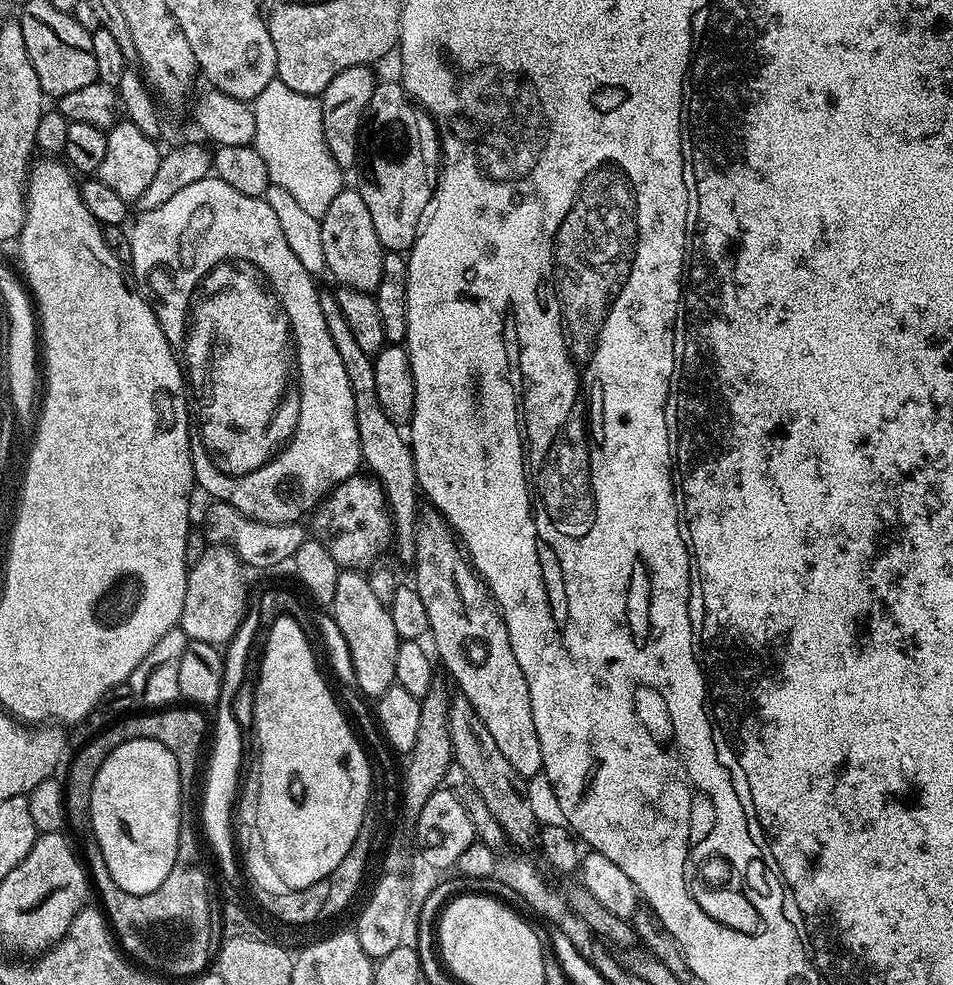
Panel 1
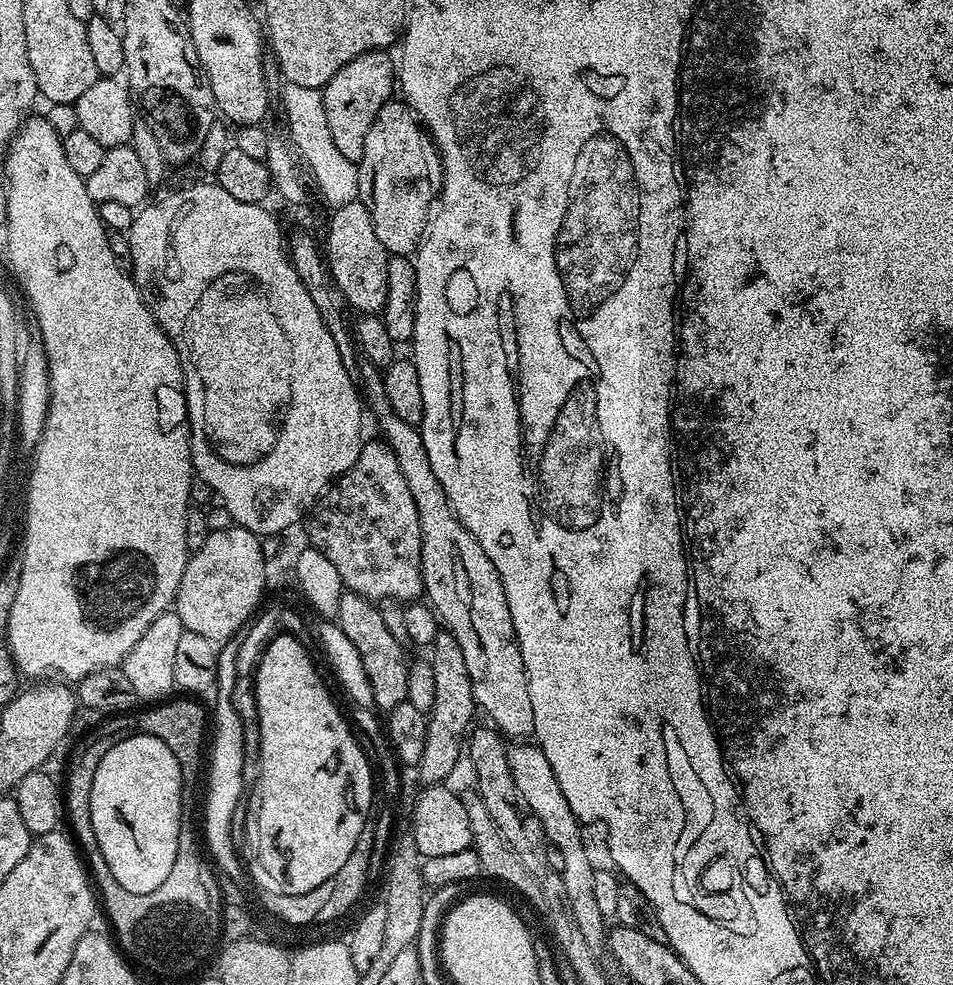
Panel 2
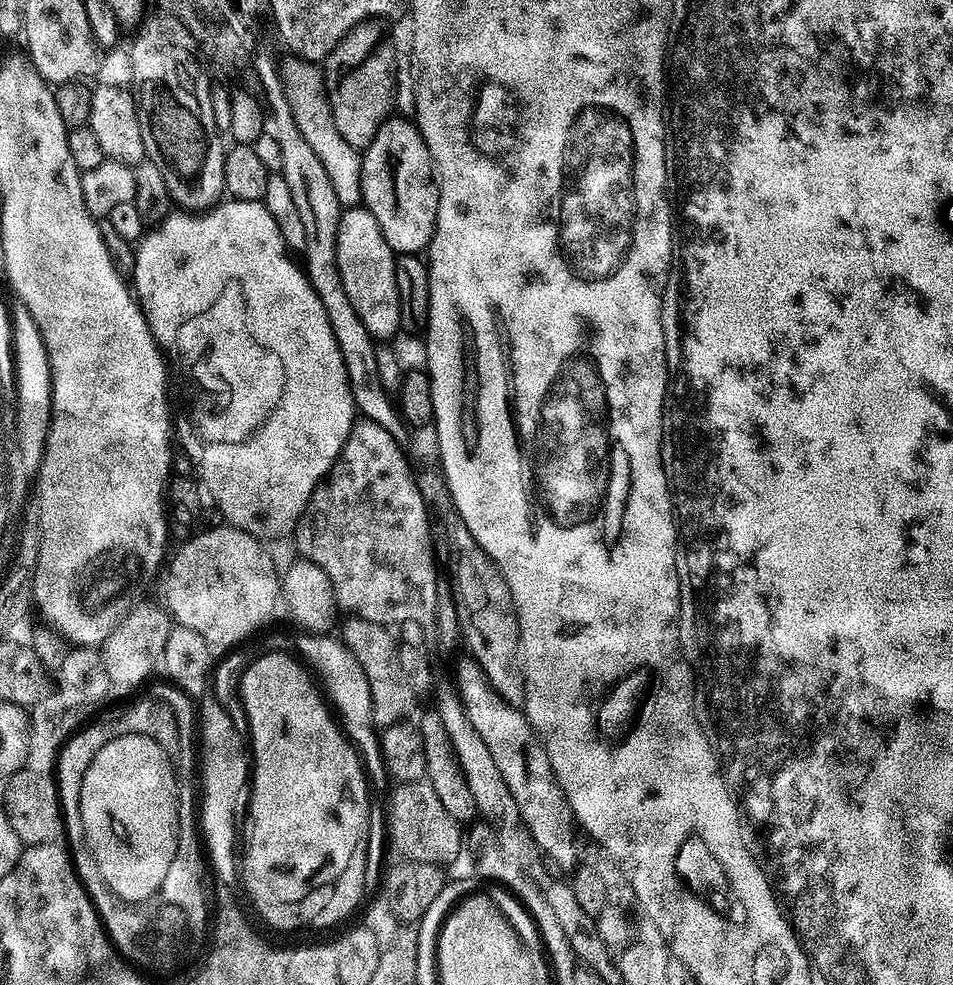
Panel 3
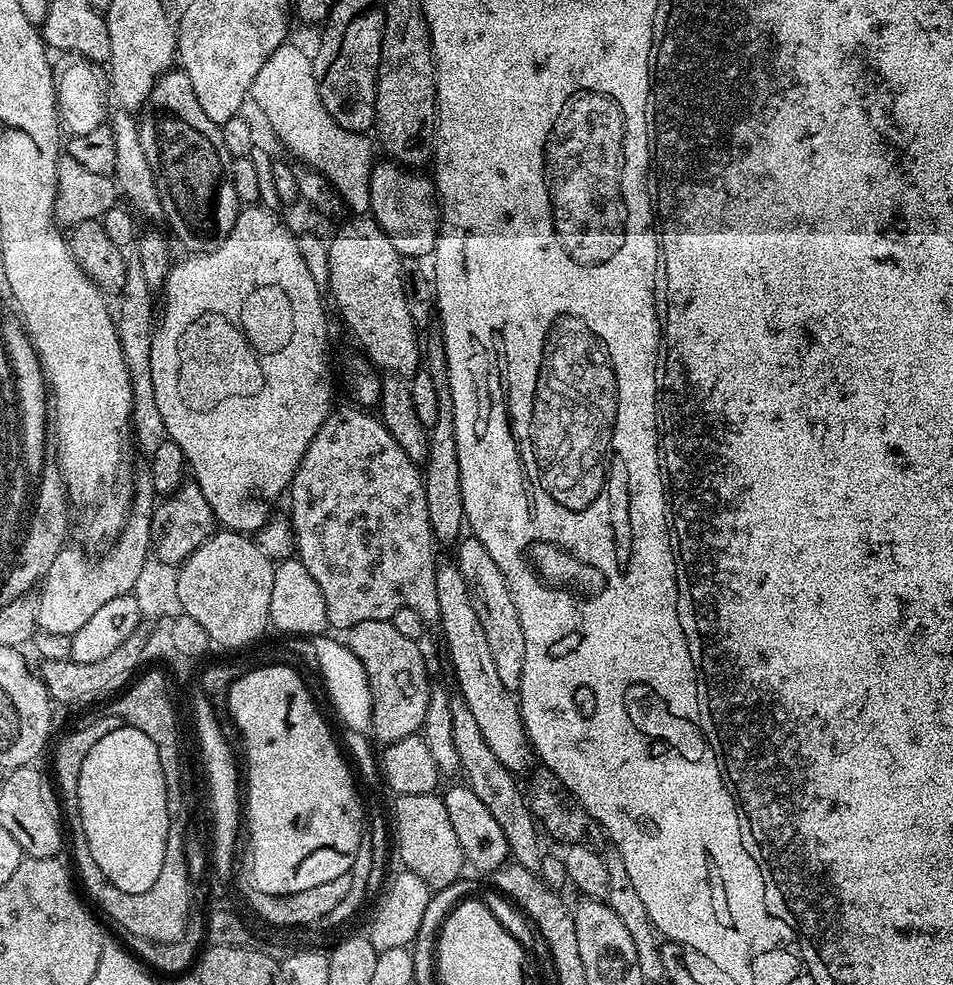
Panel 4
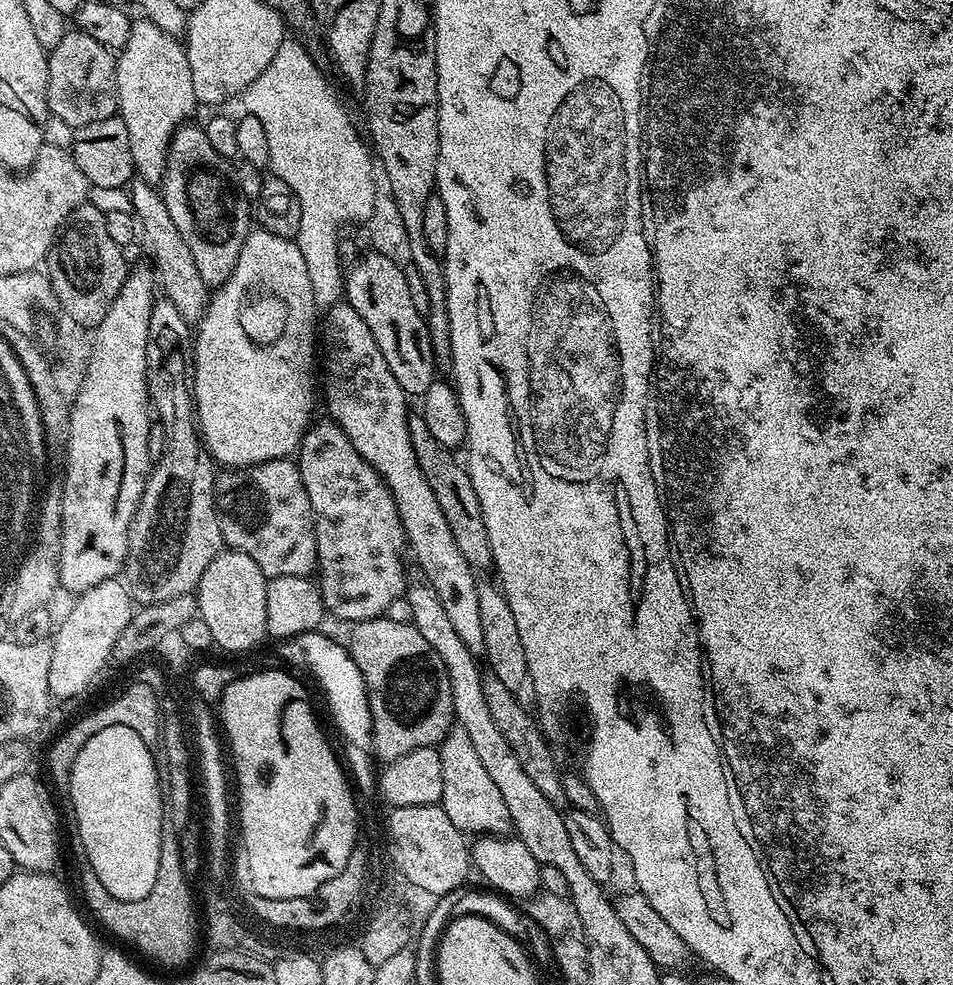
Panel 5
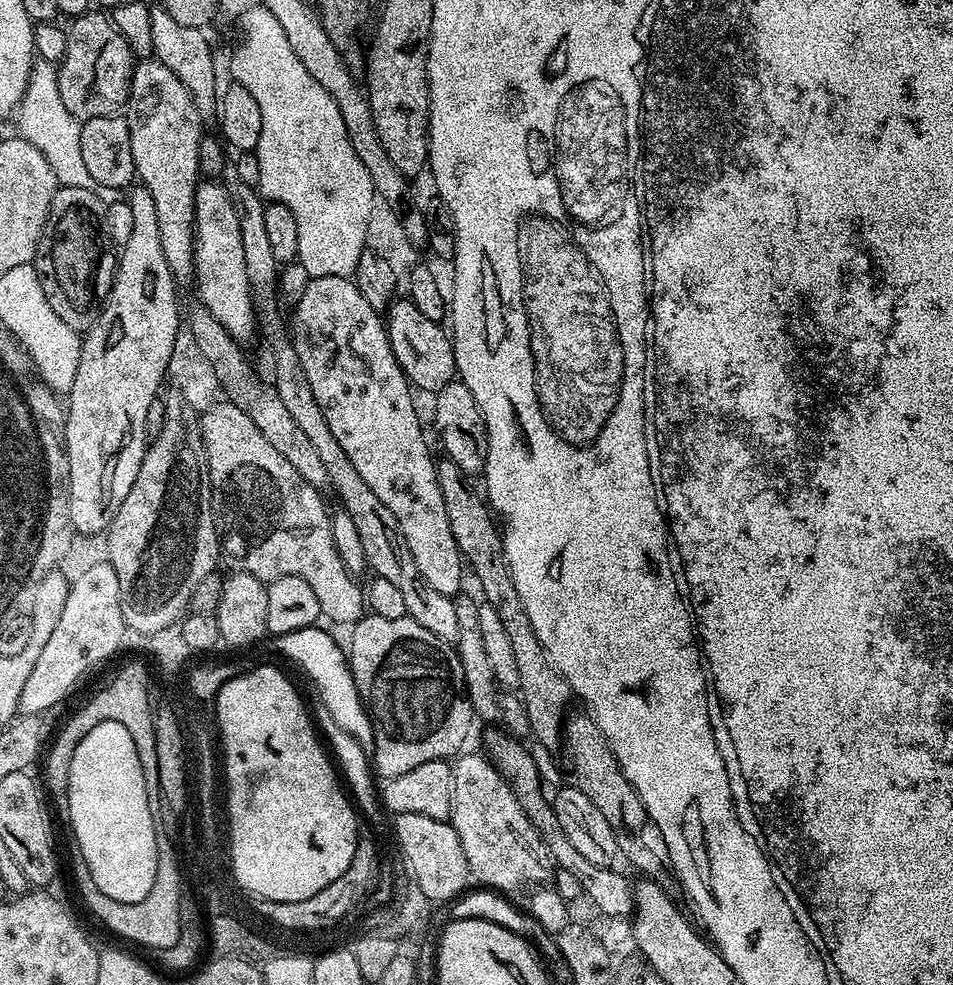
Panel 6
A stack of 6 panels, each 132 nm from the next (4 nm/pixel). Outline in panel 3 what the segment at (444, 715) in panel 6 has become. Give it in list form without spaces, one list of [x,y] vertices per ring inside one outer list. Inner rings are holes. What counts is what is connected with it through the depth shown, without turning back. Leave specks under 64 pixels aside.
[[[348,616],[345,621],[345,624],[343,621],[339,625],[338,639],[352,652],[369,680],[373,725],[387,726],[401,723],[407,717],[404,715],[418,704],[418,698],[414,690],[410,690],[410,682],[402,670],[397,637],[393,633],[391,636],[388,633],[391,631],[385,625],[366,622],[357,616]]]

